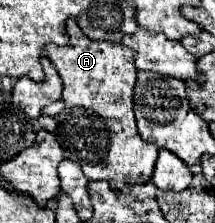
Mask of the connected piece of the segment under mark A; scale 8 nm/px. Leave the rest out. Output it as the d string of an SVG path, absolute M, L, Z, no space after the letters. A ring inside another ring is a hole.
M74 19L66 25L70 41L64 47L58 45L46 45L46 57L52 61L52 65L58 69L62 81L64 81L64 111L56 117L58 129L56 139L60 141L64 149L64 157L70 161L78 161L82 165L84 175L90 181L108 181L110 189L122 191L124 187L136 185L136 183L148 183L154 171L154 163L158 159L158 147L144 143L138 135L136 121L134 121L134 109L132 109L132 91L136 83L136 67L134 67L134 51L122 43L110 43L109 41L92 41L88 39L78 23Z

